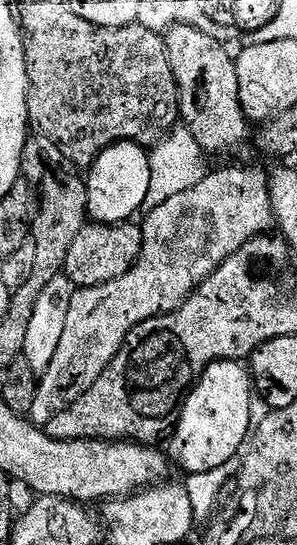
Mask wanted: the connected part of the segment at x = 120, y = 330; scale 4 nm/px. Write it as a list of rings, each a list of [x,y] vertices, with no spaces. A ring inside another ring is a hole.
[[[232,166],[229,170],[213,169],[188,191],[147,211],[148,219],[142,222],[142,252],[130,272],[106,284],[74,290],[58,352],[49,370],[38,378],[31,421],[41,428],[47,427],[58,412],[70,408],[70,404],[81,398],[94,380],[106,372],[135,326],[160,314],[179,310],[192,291],[207,282],[226,259],[242,248],[242,244],[273,229],[268,180],[269,175],[260,170],[243,170],[240,166]]]

